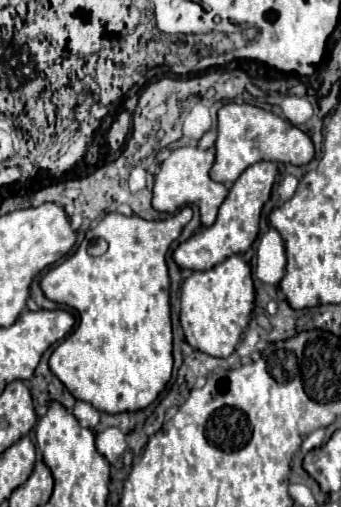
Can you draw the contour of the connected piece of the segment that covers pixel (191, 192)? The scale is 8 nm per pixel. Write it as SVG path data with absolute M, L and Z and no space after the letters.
M180 147L170 153L170 157L160 165L160 171L154 179L154 197L152 207L162 213L176 213L182 205L198 205L202 225L210 227L216 221L218 207L226 199L228 189L222 183L214 183L208 175L214 165L214 151L198 147Z

